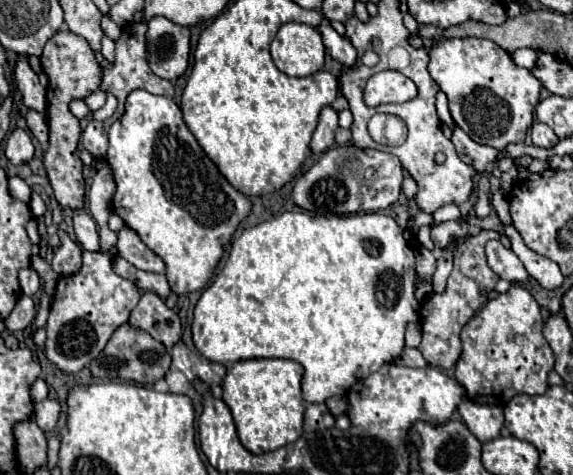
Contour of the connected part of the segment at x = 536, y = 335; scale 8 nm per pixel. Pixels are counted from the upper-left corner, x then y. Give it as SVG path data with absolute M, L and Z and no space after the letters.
M511 285L507 293L487 301L461 331L463 351L455 365L455 381L465 389L467 399L505 407L517 395L545 393L549 387L547 375L555 365L555 355L541 329L541 309L527 289Z

